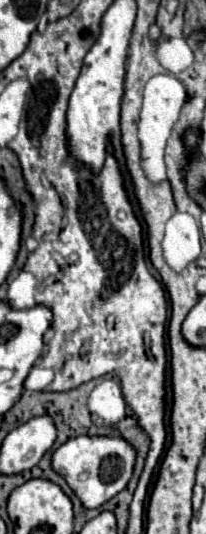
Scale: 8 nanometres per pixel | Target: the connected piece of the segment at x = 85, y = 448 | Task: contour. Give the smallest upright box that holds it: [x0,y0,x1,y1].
[53,435,135,509]

